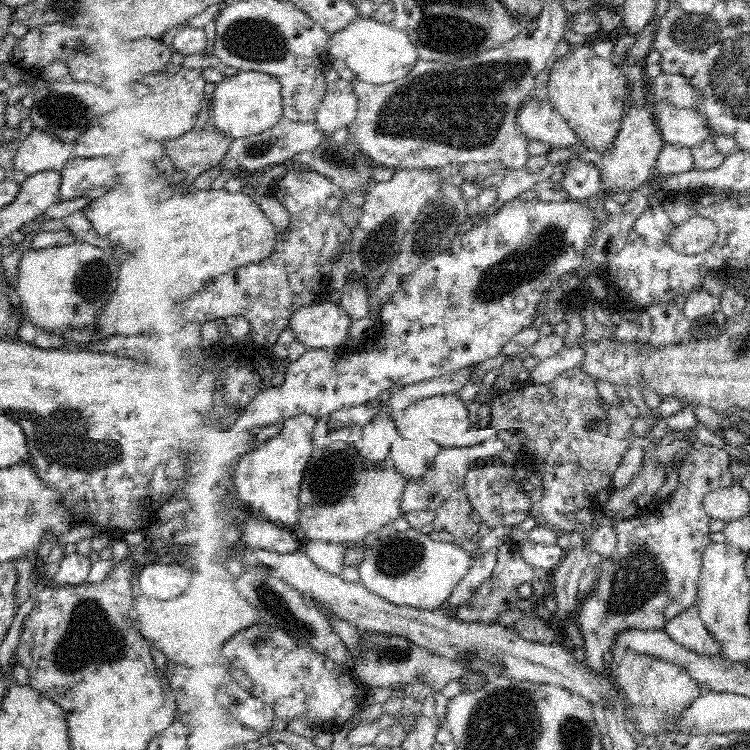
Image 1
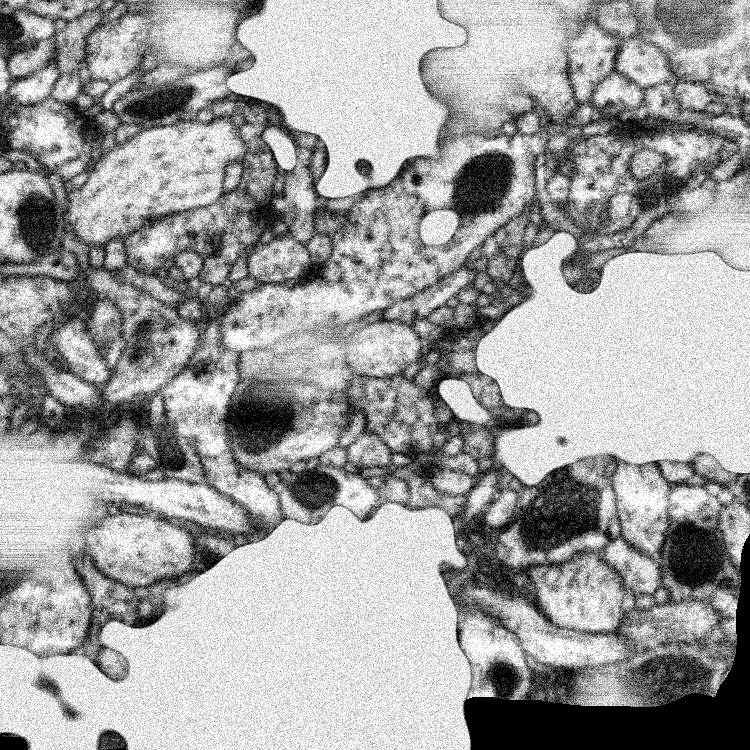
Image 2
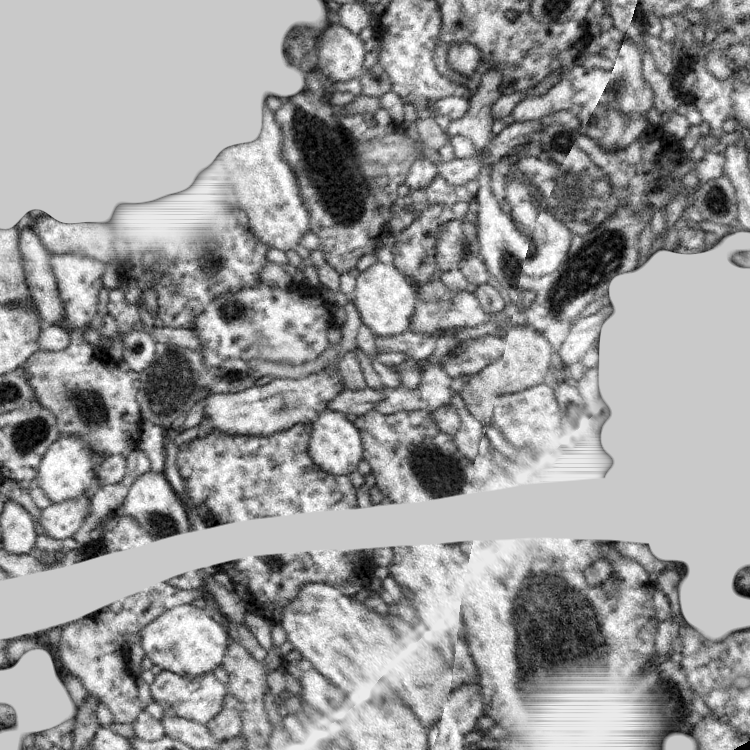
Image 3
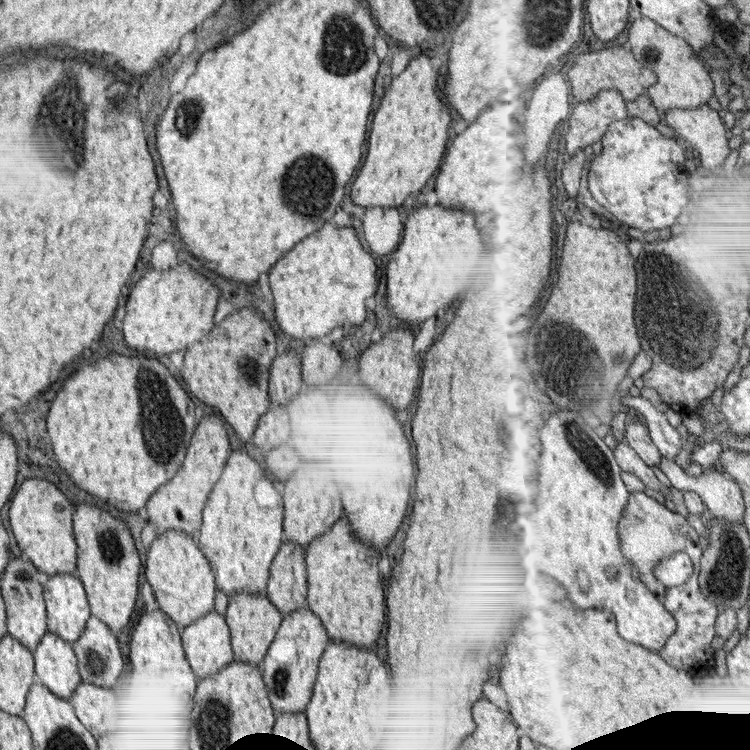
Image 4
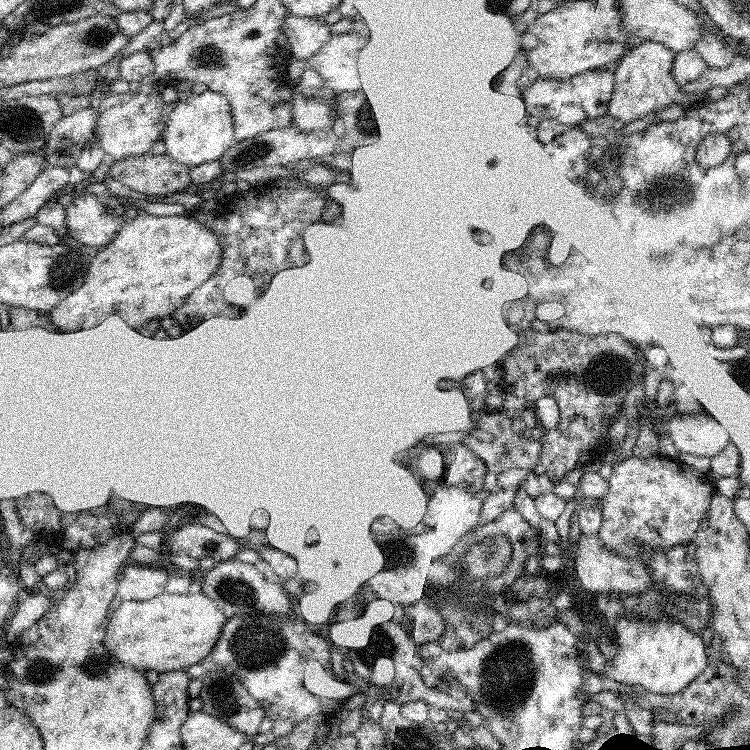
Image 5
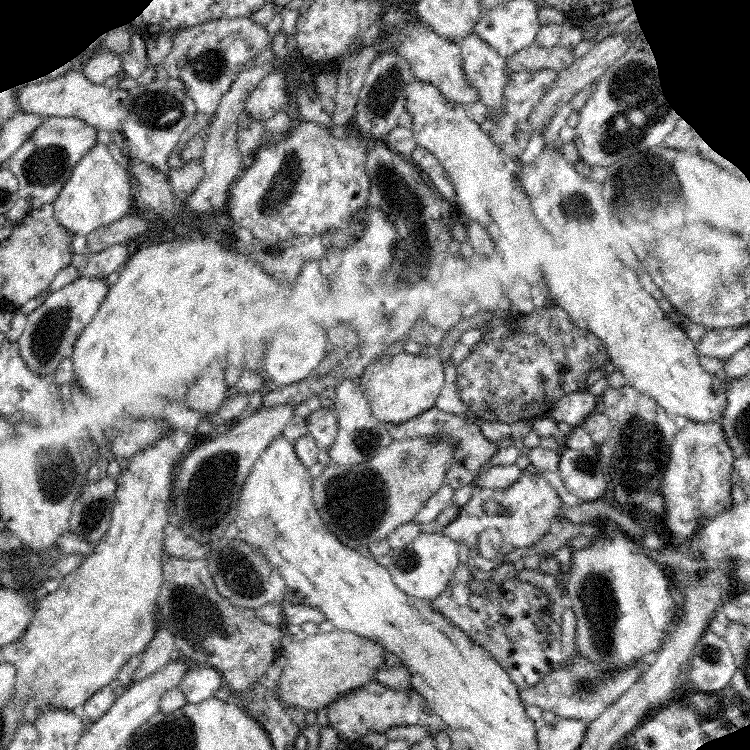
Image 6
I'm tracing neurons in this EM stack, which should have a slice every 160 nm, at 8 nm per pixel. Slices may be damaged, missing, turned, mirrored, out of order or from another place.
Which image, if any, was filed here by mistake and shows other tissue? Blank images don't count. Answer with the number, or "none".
4

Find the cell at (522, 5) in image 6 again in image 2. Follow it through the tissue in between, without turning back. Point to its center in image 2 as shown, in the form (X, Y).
(648, 66)

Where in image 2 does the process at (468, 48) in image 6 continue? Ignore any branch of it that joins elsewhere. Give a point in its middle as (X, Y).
(617, 94)

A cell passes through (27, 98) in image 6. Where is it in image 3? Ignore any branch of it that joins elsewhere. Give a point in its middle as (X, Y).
(66, 473)

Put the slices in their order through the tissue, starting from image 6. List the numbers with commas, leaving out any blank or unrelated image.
6, 2, 1, 5, 3

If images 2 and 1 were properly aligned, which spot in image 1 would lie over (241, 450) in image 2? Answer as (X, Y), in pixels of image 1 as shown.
(322, 514)

